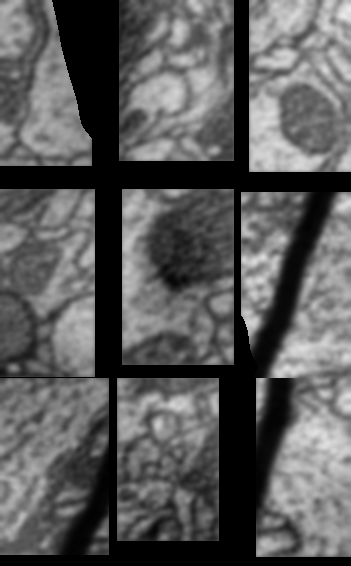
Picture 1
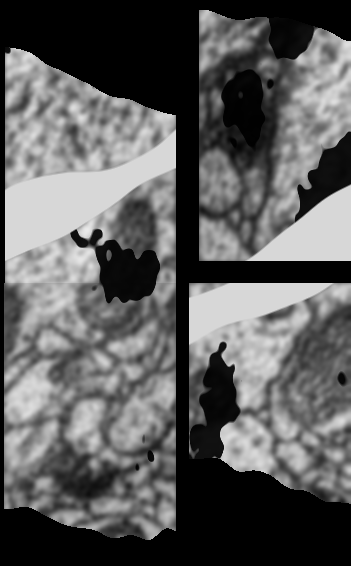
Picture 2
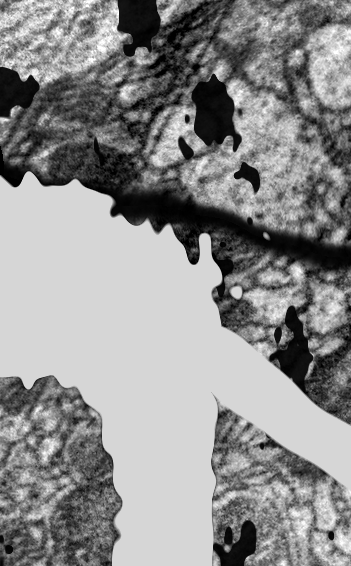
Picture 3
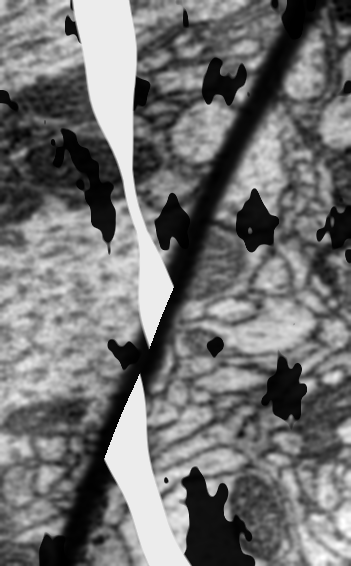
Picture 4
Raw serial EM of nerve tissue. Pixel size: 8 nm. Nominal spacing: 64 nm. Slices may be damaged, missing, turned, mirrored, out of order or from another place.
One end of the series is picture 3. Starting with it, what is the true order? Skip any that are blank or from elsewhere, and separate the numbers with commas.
3, 4, 1, 2

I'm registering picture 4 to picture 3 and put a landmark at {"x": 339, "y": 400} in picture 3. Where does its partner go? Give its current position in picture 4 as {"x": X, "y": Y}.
{"x": 325, "y": 429}

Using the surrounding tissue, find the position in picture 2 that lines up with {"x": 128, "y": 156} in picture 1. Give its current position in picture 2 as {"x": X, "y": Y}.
{"x": 105, "y": 380}

